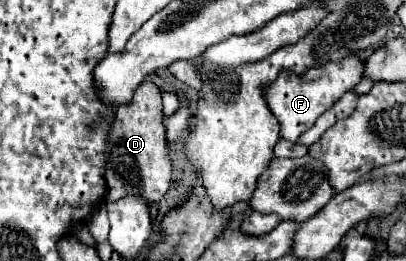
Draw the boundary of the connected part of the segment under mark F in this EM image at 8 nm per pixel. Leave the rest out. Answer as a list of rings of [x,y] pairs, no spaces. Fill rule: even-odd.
[[[348,55],[342,63],[326,65],[328,71],[324,71],[324,67],[318,65],[308,69],[304,75],[296,75],[294,71],[280,71],[272,83],[266,83],[262,87],[266,103],[280,123],[280,137],[288,141],[298,141],[298,137],[304,131],[308,131],[314,125],[314,121],[324,111],[328,111],[346,91],[350,91],[364,75],[364,61],[358,55]]]

